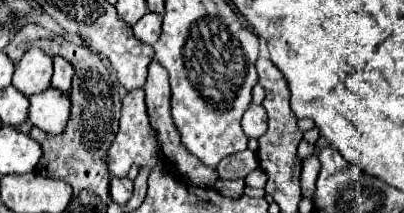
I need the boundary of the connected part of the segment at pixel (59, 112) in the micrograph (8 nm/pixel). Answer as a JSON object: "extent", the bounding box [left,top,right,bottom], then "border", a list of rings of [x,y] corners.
{"extent":[28,87,70,135],"border":[[[48,87],[42,93],[30,97],[30,113],[28,119],[32,125],[40,127],[50,135],[58,135],[64,131],[70,115],[70,99],[64,91]]]}

